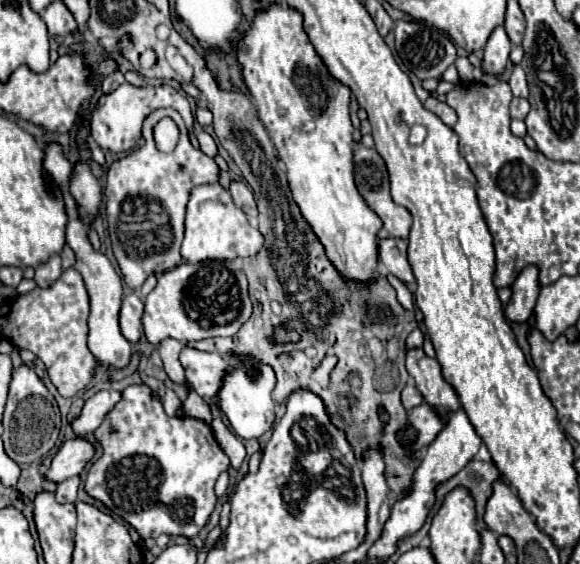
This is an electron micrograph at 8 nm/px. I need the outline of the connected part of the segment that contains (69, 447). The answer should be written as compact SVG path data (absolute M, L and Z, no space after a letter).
M85 438L65 440L59 452L55 454L49 470L45 472L45 478L55 484L67 478L73 478L85 468L85 464L93 458L93 454L95 454L95 448Z

